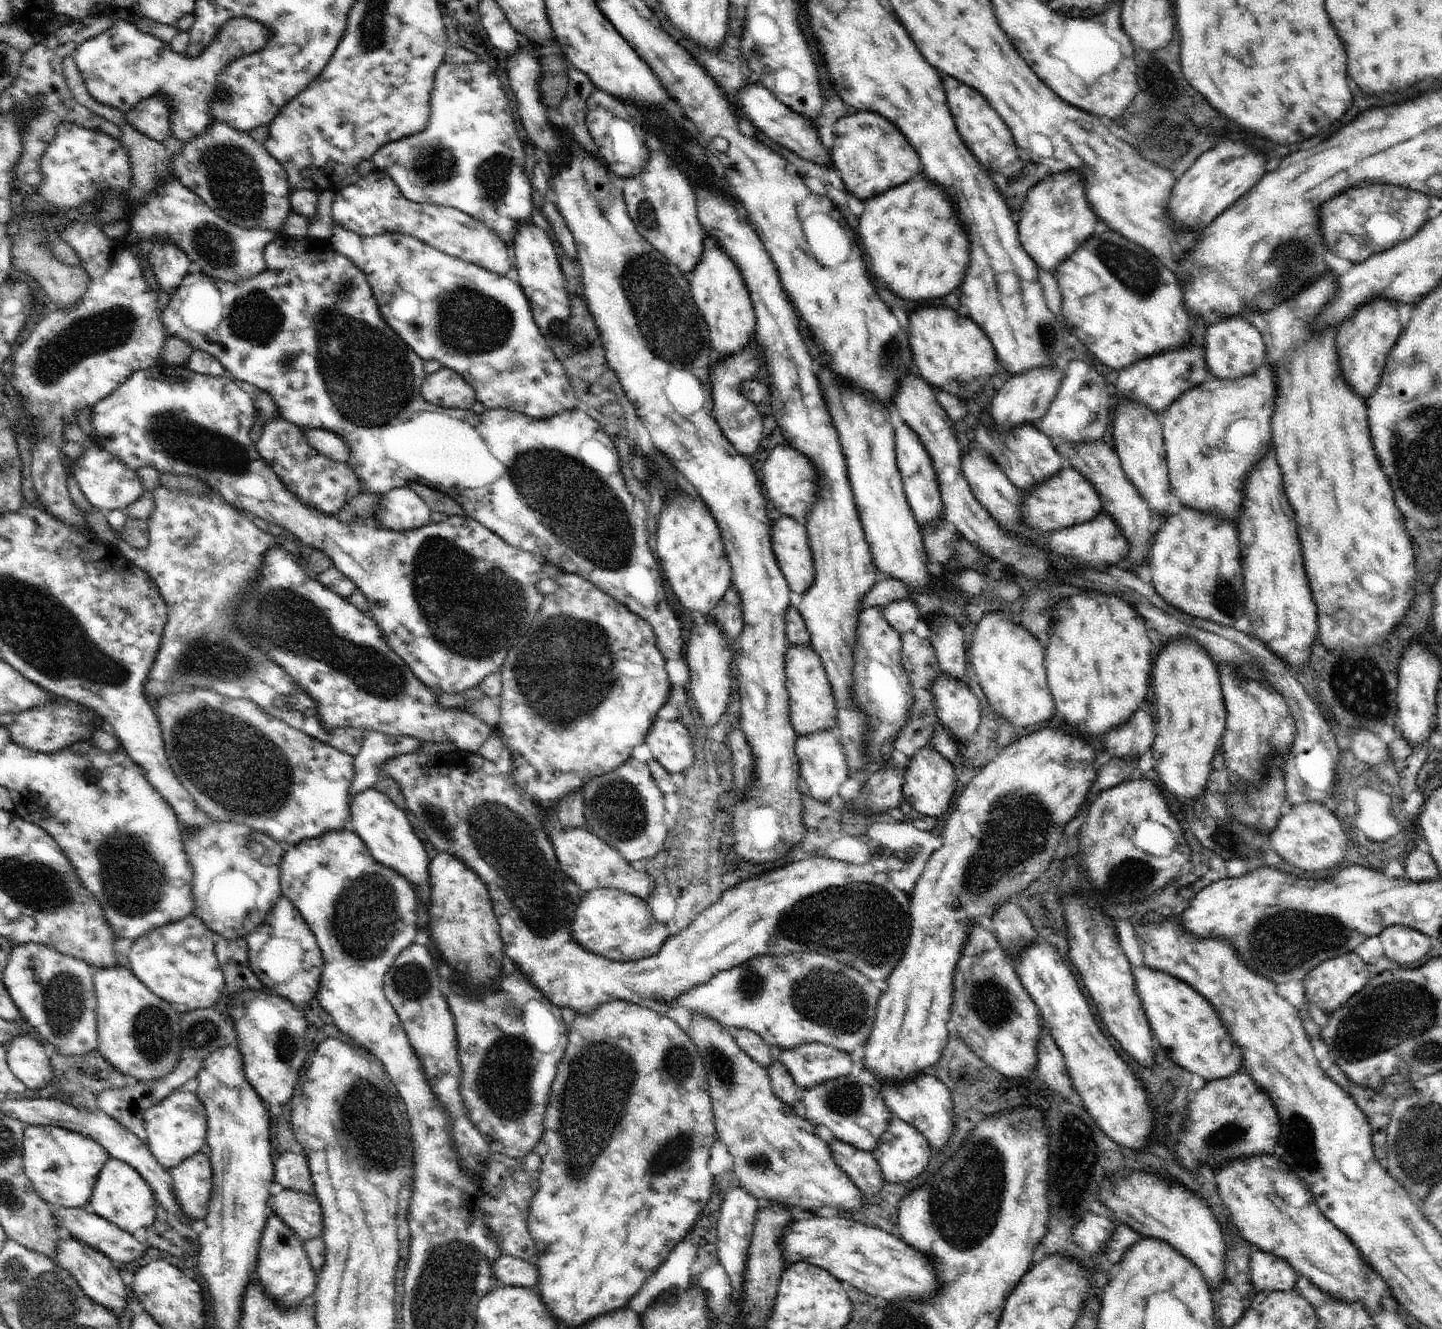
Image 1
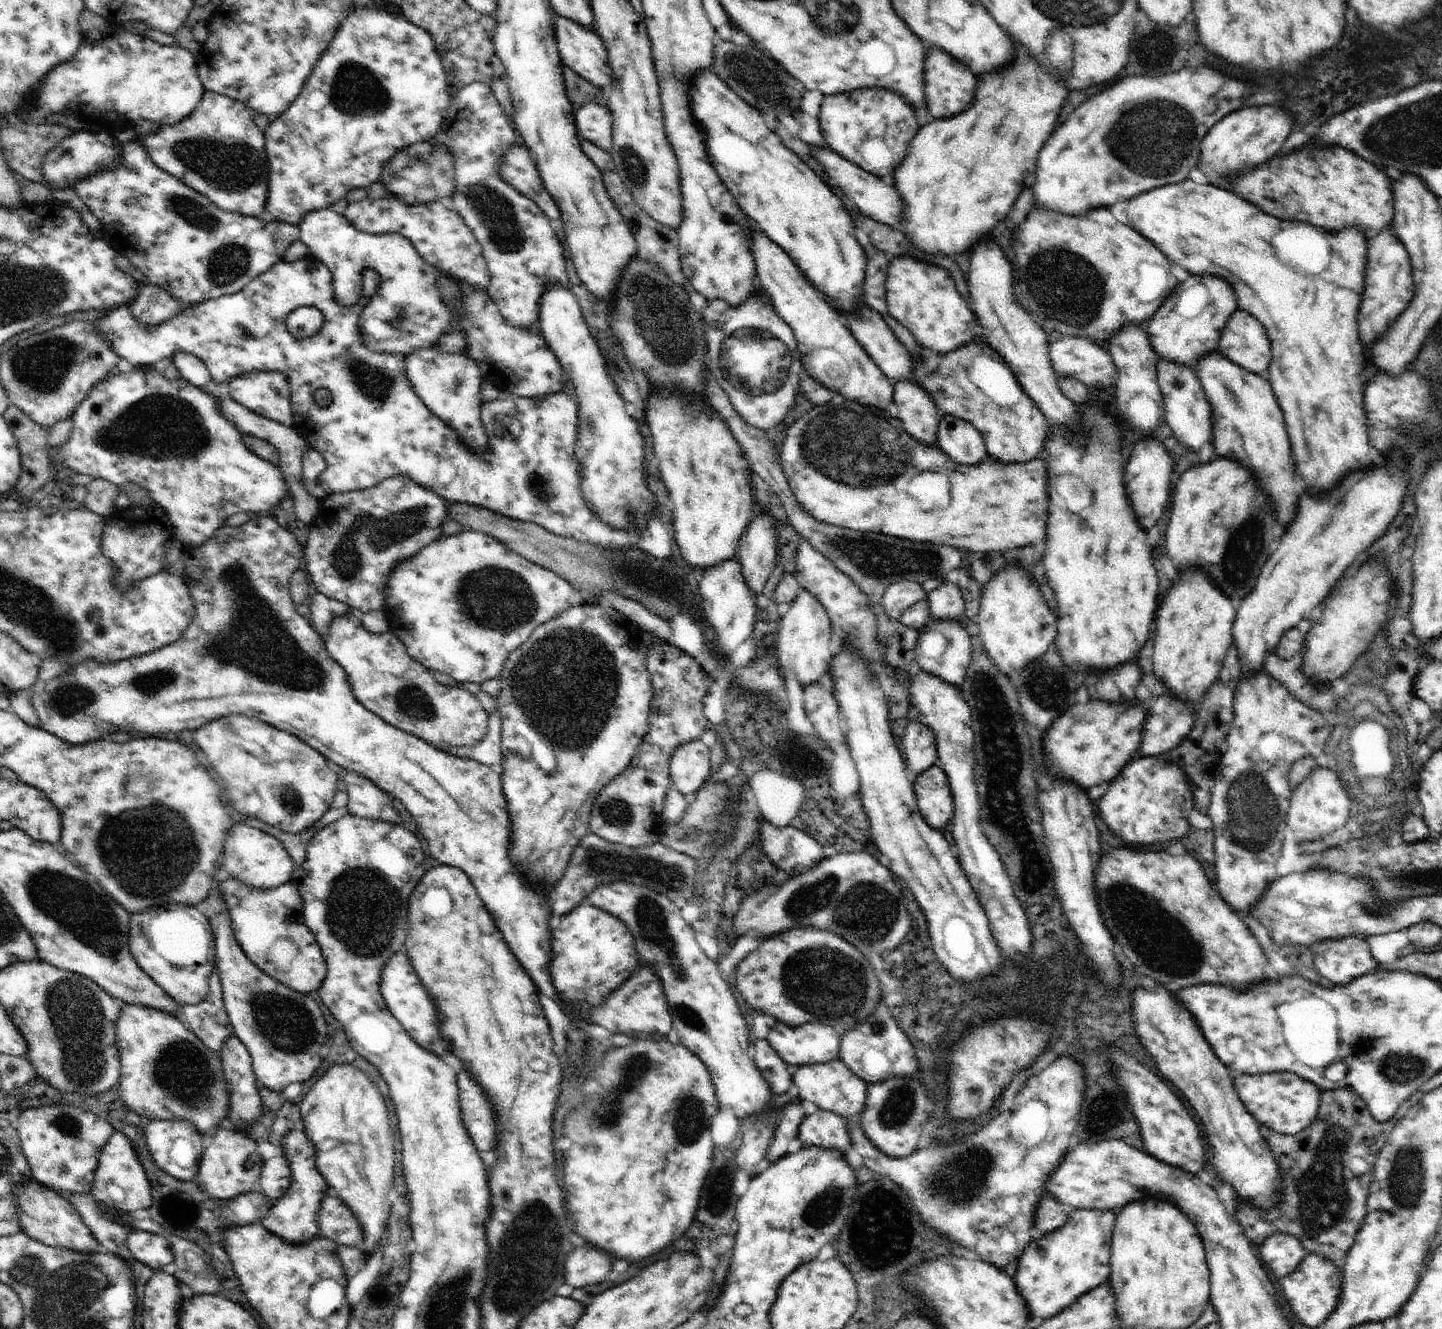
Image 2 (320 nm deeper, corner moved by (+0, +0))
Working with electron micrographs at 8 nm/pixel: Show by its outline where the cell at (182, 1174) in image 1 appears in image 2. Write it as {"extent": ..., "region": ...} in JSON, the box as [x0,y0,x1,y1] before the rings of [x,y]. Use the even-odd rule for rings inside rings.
{"extent":[196,1128,265,1200],"region":[[[220,1128],[213,1137],[207,1139],[196,1175],[198,1186],[214,1199],[230,1200],[238,1195],[252,1193],[264,1163],[265,1160],[256,1152],[256,1141],[246,1130]]]}

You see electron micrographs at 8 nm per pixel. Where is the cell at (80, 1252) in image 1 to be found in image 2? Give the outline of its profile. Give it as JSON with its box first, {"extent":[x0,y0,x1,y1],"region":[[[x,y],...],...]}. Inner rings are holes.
{"extent":[10,1182,101,1252],"region":[[[29,1182],[24,1185],[16,1185],[13,1192],[10,1192],[10,1196],[13,1194],[13,1201],[18,1209],[20,1231],[51,1247],[67,1248],[78,1252],[92,1252],[101,1249],[99,1242],[93,1237],[88,1226],[84,1224],[81,1214],[65,1196],[39,1183],[34,1188],[34,1184]]]}

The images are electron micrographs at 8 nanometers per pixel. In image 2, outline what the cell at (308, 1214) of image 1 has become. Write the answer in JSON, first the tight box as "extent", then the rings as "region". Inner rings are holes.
{"extent":[319,1195,363,1248],"region":[[[328,1195],[319,1210],[319,1234],[338,1245],[363,1248],[363,1230],[350,1207],[338,1197]]]}

